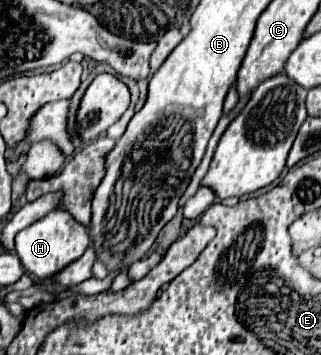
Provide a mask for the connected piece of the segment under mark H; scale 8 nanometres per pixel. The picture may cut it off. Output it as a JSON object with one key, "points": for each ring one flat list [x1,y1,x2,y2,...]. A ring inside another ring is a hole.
{"points":[[56,208,44,218,40,218,38,222,34,222,32,226,24,228,16,236,16,254,28,274,36,276,38,280,46,280,46,278,54,278,68,264,78,260,88,248,88,244,90,244,88,230,82,228,66,210]]}

